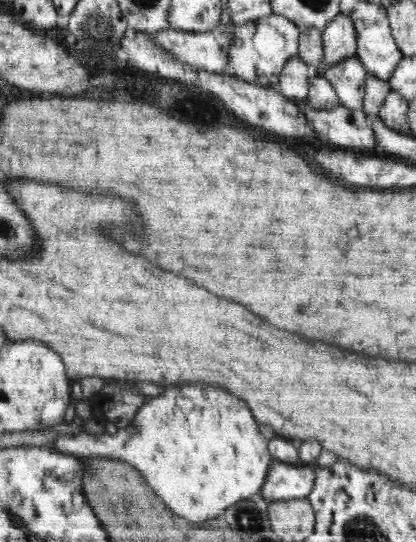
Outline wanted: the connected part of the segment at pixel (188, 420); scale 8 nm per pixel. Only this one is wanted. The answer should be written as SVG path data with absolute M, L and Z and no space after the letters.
M167 388L161 395L149 400L149 408L141 412L141 420L137 420L137 428L133 428L133 432L113 435L105 432L99 436L59 435L53 450L75 457L89 457L89 460L95 457L128 462L146 478L170 511L189 522L223 517L223 510L227 510L228 506L259 494L273 461L268 440L259 432L249 408L245 408L237 396L217 392L217 388Z

